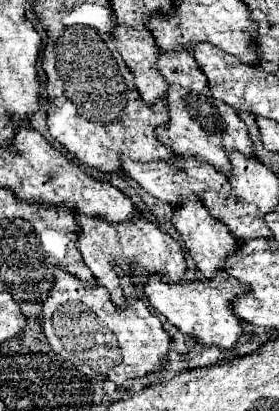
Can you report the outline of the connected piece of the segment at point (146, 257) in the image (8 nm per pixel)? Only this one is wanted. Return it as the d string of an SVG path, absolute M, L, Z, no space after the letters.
M73 213L73 215L75 215L75 221L79 223L79 241L77 243L79 243L79 251L83 255L83 261L91 269L95 279L109 291L109 295L113 297L113 301L117 305L125 305L125 297L121 295L123 291L119 287L119 277L113 271L115 265L129 269L131 263L139 263L145 267L145 271L157 273L165 281L175 283L175 281L185 279L187 265L185 265L185 257L183 257L179 243L173 241L173 237L169 237L169 233L163 231L161 225L151 221L149 217L137 215L129 221L121 221L121 223L113 225L109 221L85 217L83 213Z

